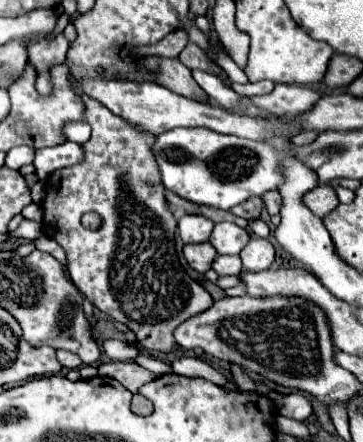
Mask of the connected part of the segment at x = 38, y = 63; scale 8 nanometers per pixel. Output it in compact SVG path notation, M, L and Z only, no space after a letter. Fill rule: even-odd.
M58 34L52 42L46 38L46 40L30 44L28 60L30 60L30 64L34 64L34 68L38 72L36 84L38 84L40 94L50 92L50 74L48 74L48 70L50 70L50 66L64 62L66 52L68 52L68 40L62 34Z

